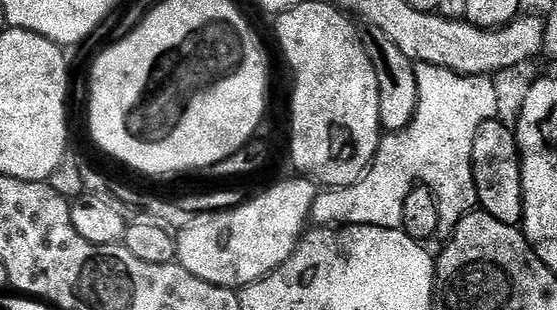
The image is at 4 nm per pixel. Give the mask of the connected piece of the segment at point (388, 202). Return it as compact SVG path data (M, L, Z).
M414 63L418 86L418 108L414 119L402 131L381 136L370 168L347 187L323 190L310 210L317 226L401 228L404 201L417 183L436 197L440 217L453 225L478 207L476 181L472 173L472 141L476 129L486 119L499 118L498 91L489 75L461 75Z

